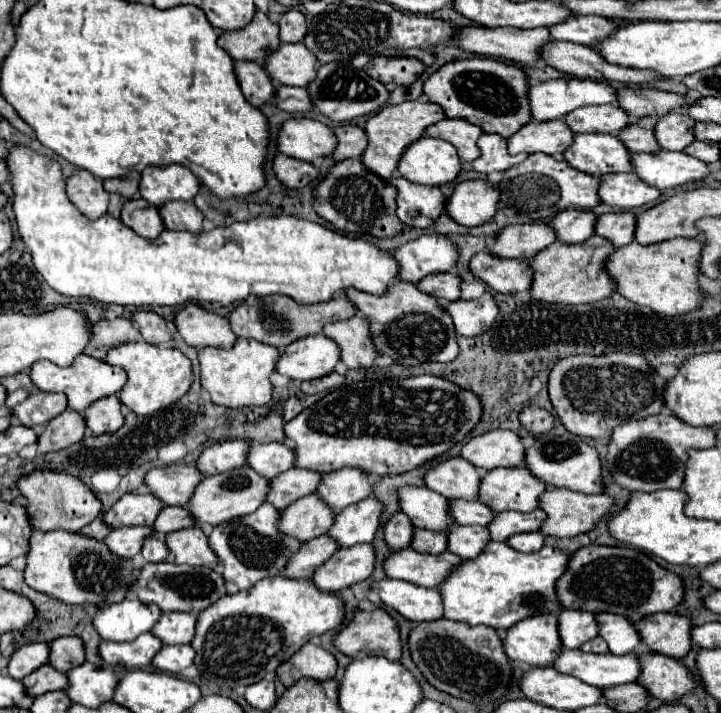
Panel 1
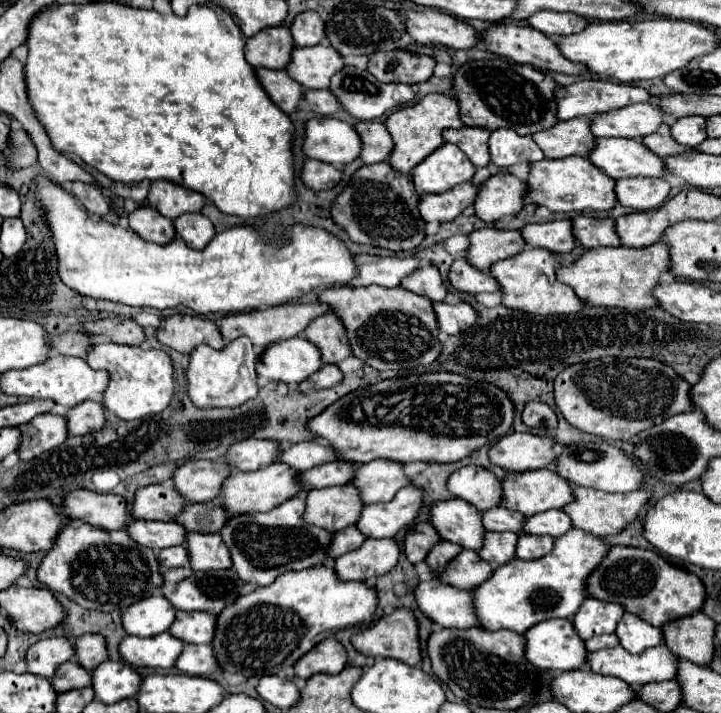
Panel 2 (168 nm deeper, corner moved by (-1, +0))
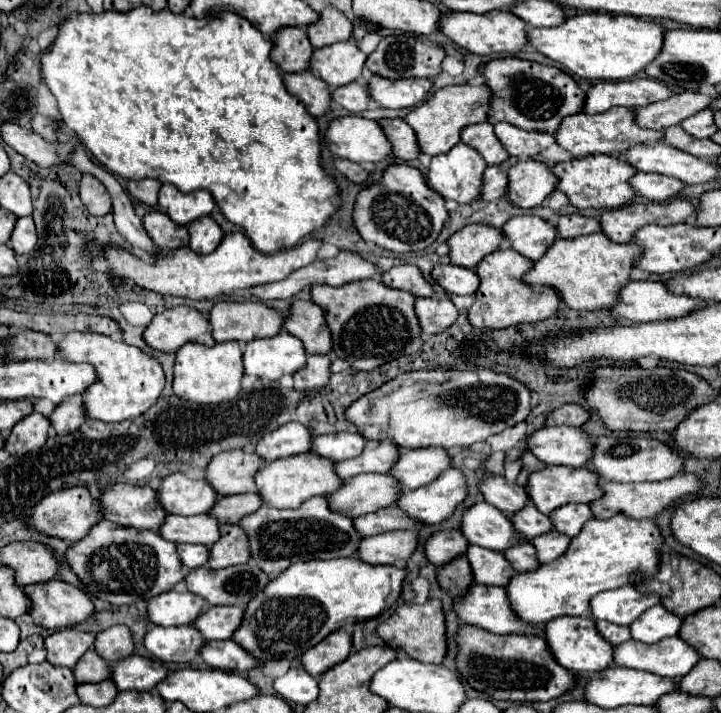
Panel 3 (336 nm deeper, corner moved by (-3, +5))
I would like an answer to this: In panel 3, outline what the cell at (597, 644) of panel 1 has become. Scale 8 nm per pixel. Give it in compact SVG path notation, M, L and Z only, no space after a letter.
M597 622L597 630L613 646L631 640L631 634L629 634L629 628L627 626L617 626L617 624L609 624L609 622Z

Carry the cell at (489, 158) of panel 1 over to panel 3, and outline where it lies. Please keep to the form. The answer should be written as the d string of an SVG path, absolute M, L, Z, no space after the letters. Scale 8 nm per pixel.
M507 122L495 124L495 136L503 144L503 148L515 158L533 158L555 142L555 138L547 132L527 132Z

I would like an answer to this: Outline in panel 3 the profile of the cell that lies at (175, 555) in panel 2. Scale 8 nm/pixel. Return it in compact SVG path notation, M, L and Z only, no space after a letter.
M177 544L177 554L181 558L181 564L191 570L197 566L203 566L209 558L209 548L203 544Z

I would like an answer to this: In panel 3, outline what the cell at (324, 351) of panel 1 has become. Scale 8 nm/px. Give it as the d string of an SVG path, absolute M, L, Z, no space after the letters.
M281 330L273 338L251 340L243 350L245 374L269 380L279 380L283 374L295 374L305 362L305 346L301 346L301 340L293 338L287 330Z

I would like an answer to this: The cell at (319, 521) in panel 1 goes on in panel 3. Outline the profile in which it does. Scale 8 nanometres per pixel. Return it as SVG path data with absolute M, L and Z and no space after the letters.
M359 474L345 480L339 490L327 496L327 500L333 512L357 518L393 504L399 496L397 490L399 488L389 474Z

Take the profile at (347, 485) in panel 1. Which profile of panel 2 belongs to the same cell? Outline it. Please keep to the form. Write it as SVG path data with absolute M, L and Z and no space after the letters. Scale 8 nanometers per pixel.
M375 459L375 463L361 465L355 471L355 477L351 481L359 493L365 505L391 501L395 493L409 485L409 477L403 471L403 463L395 463L389 459Z

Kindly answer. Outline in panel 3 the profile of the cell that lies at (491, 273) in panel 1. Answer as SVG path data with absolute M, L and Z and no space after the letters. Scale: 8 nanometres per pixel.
M445 264L445 266L435 266L431 276L449 292L449 294L475 294L479 286L479 278L475 270L455 266L455 264Z

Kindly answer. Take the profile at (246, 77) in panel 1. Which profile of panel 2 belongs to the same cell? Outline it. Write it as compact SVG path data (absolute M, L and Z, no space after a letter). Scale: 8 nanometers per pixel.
M257 69L257 77L263 83L269 97L289 115L297 111L305 89L293 81L287 71L271 71L271 69Z

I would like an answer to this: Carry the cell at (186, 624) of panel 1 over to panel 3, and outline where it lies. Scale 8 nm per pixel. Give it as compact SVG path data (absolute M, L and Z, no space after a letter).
M211 606L197 616L193 626L205 640L229 640L241 624L243 608L239 606Z

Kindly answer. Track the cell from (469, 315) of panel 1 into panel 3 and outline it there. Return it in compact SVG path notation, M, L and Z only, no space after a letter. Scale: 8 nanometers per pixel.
M417 298L415 310L421 322L421 330L425 334L437 334L447 330L449 326L453 326L459 314L459 310L451 300L435 300L435 298Z

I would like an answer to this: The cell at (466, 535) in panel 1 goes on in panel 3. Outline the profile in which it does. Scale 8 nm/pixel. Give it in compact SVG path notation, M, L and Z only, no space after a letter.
M521 542L521 546L513 546L513 550L505 550L503 556L513 566L515 572L529 572L539 566L535 558L535 548L531 542Z

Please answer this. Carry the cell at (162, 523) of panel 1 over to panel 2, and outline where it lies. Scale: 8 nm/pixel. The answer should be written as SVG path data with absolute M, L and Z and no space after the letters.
M207 501L207 503L195 503L195 505L189 503L183 509L183 515L179 515L179 519L175 521L183 523L189 531L219 533L227 523L227 519L229 519L229 513L225 511L225 507L221 507L221 503Z

